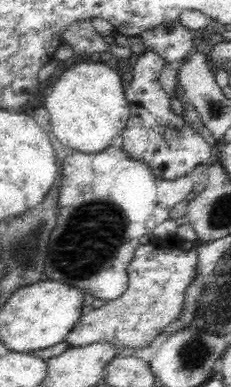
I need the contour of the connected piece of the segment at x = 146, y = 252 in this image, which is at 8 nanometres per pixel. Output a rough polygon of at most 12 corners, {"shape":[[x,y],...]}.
{"shape":[[198,243],[140,245],[127,287],[82,315],[69,346],[132,353],[174,323]]}

